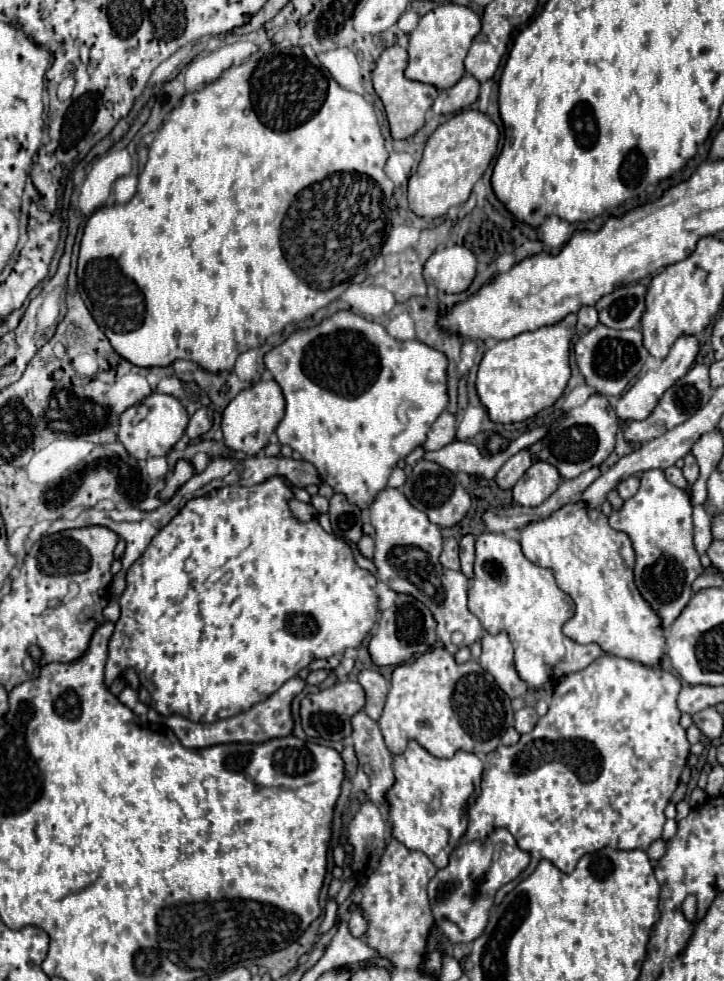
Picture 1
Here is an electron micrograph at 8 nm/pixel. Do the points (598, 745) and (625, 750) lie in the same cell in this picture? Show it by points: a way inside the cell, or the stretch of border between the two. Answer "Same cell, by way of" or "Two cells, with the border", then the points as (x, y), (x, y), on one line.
Same cell, by way of (611, 755)

